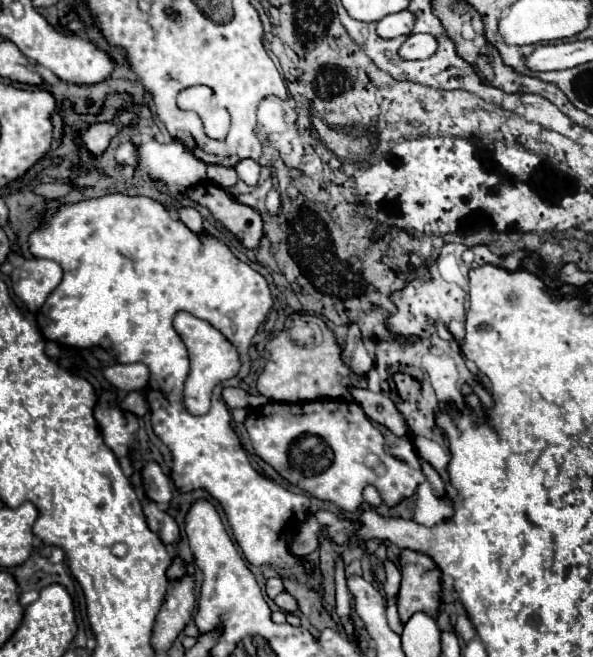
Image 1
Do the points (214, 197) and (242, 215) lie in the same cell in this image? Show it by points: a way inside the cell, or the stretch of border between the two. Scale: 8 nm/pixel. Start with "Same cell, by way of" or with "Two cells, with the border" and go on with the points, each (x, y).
Same cell, by way of (226, 207)

